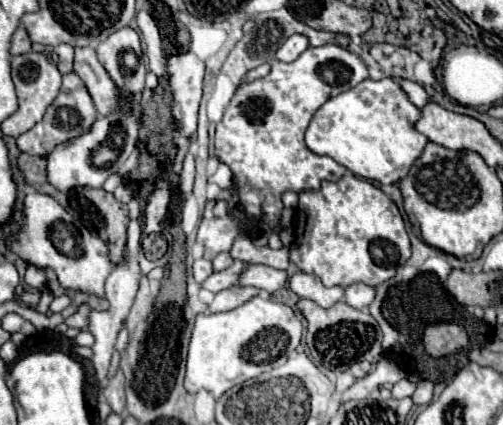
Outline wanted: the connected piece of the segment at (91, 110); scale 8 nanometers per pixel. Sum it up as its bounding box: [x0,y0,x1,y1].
[17,73,97,155]

